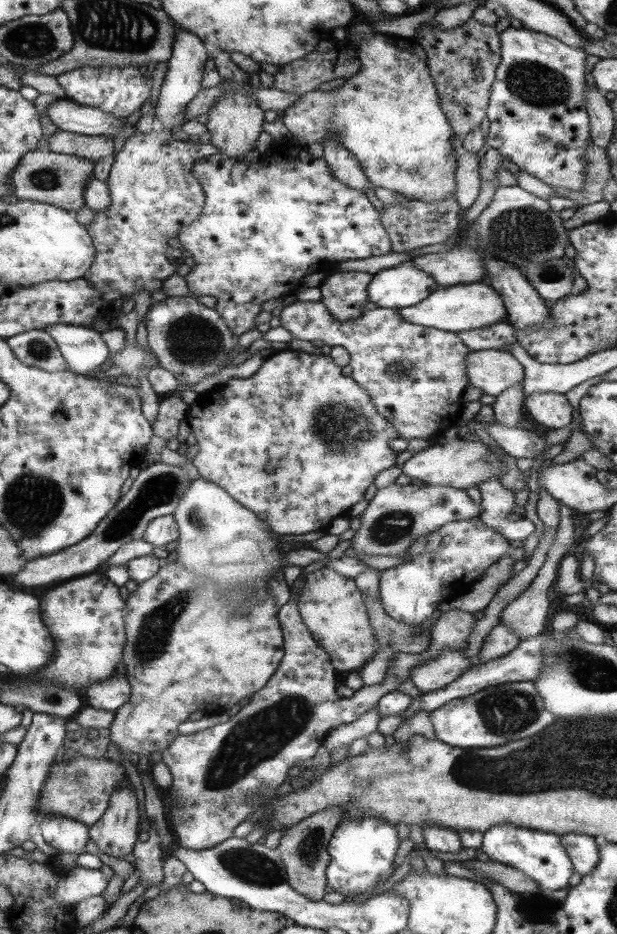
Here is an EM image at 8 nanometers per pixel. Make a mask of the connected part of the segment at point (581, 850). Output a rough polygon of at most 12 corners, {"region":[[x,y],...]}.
{"region":[[561,834],[559,841],[573,871],[581,876],[597,866],[591,836]]}

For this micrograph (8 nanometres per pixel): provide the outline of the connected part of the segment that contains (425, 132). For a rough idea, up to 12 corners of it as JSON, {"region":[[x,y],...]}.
{"region":[[373,33],[338,89],[297,97],[301,145],[336,134],[371,186],[454,195],[426,54]]}

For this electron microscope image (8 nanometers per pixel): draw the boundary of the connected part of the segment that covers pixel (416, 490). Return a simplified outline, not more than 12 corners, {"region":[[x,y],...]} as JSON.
{"region":[[376,490],[354,554],[399,556],[418,536],[478,516],[466,494]]}

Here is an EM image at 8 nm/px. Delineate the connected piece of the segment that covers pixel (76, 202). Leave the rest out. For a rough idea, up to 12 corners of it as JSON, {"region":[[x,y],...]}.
{"region":[[45,149],[10,172],[17,200],[84,206],[93,162]]}

